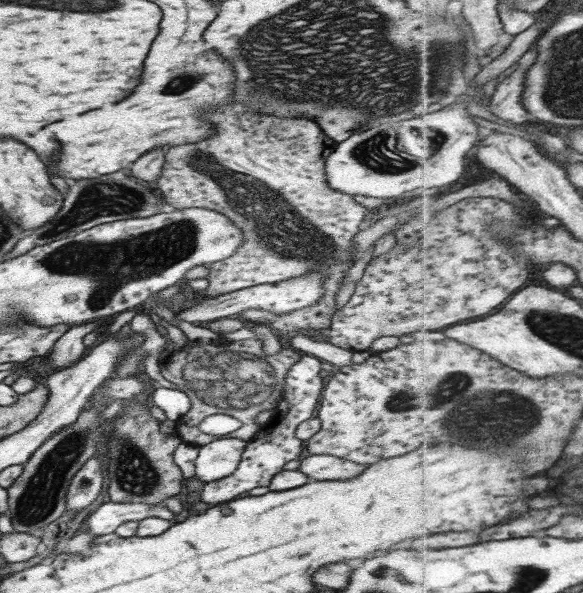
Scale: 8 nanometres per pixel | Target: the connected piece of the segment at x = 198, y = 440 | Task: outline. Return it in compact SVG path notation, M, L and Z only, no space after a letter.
M190 395L189 398L190 408L175 421L174 433L183 442L202 446L213 441L217 436L201 433L201 430L198 428L199 422L208 415L221 414L223 412L219 407L205 405L203 401L195 399L193 395Z

